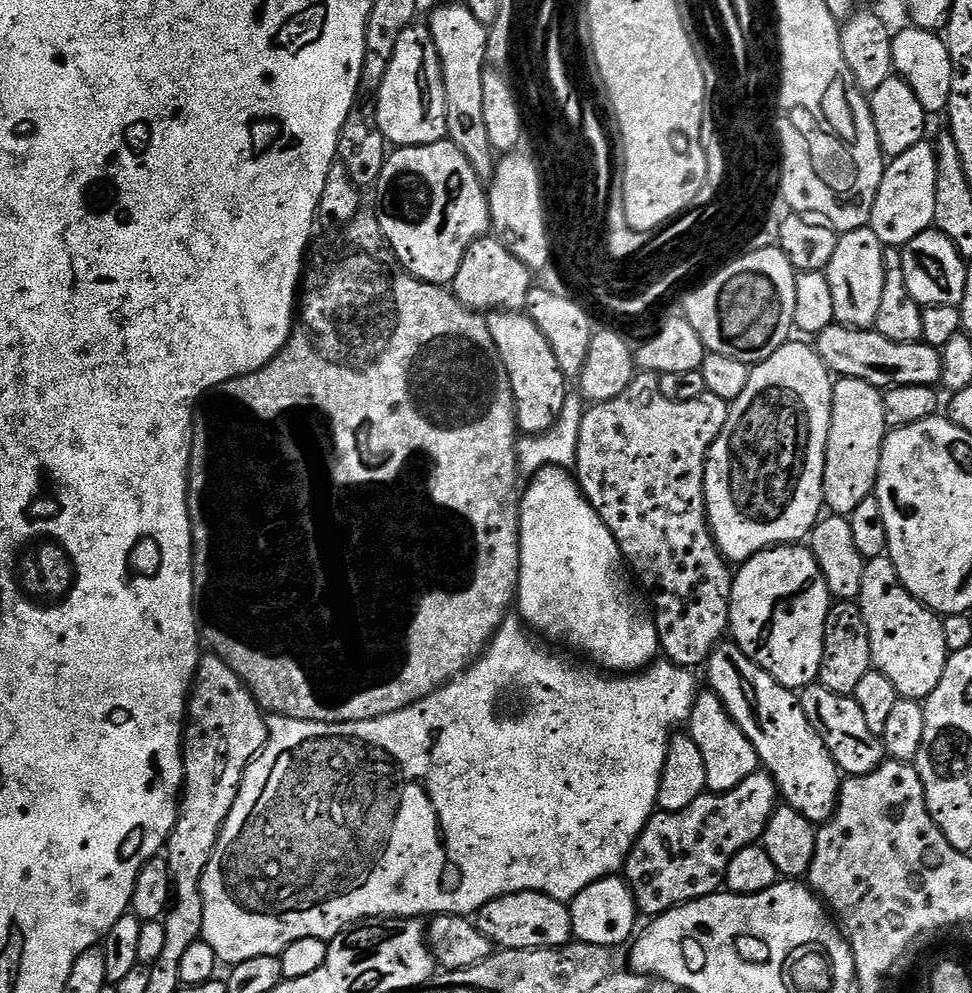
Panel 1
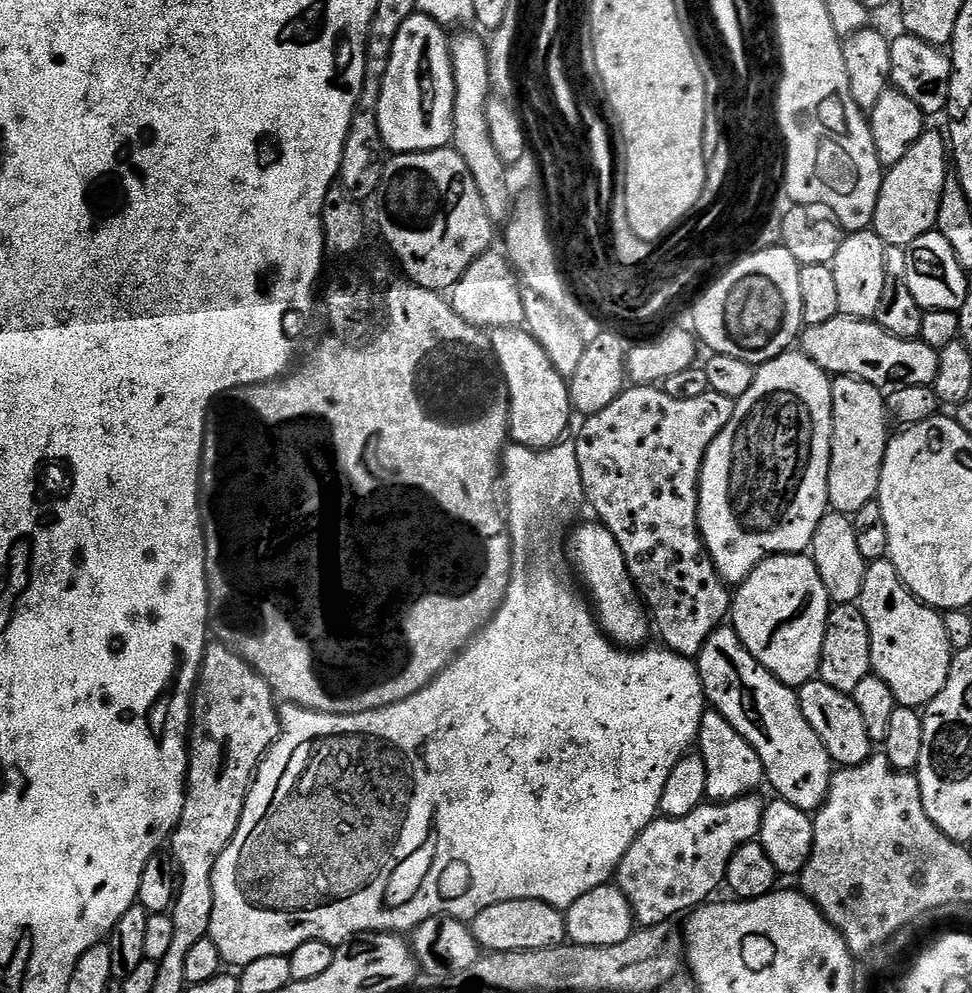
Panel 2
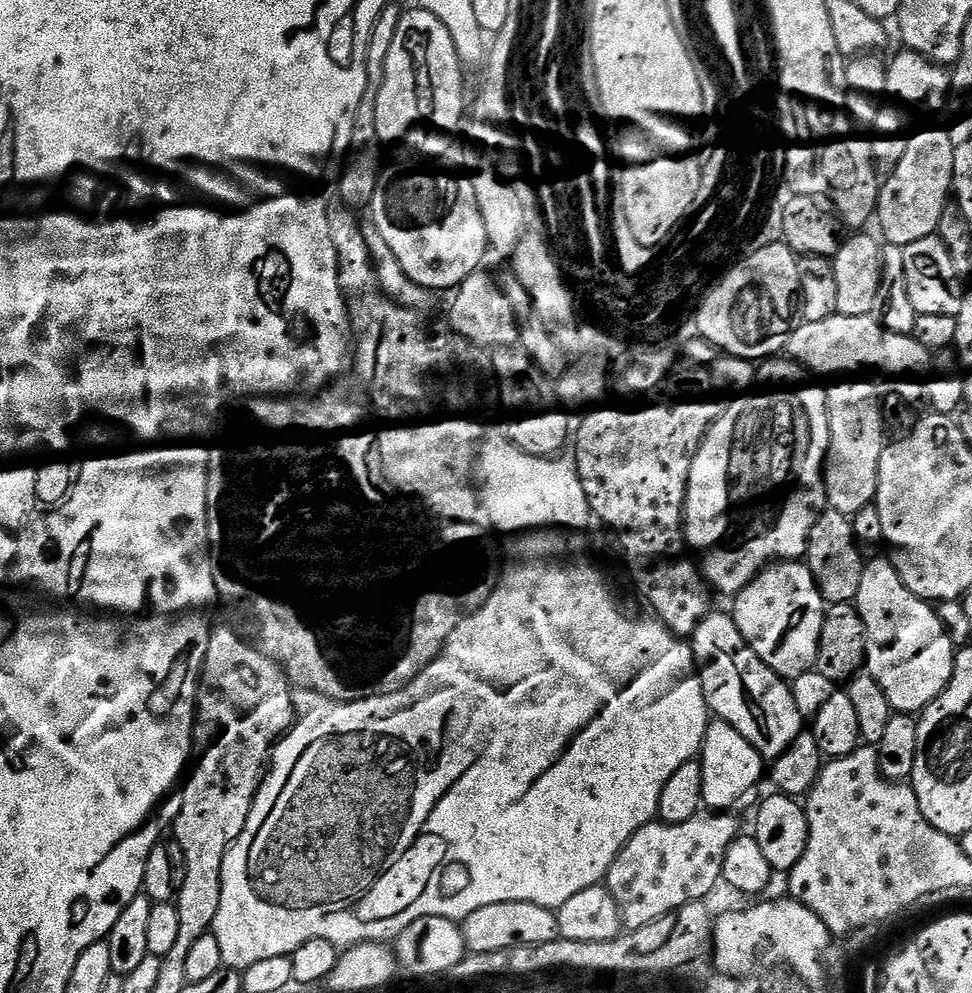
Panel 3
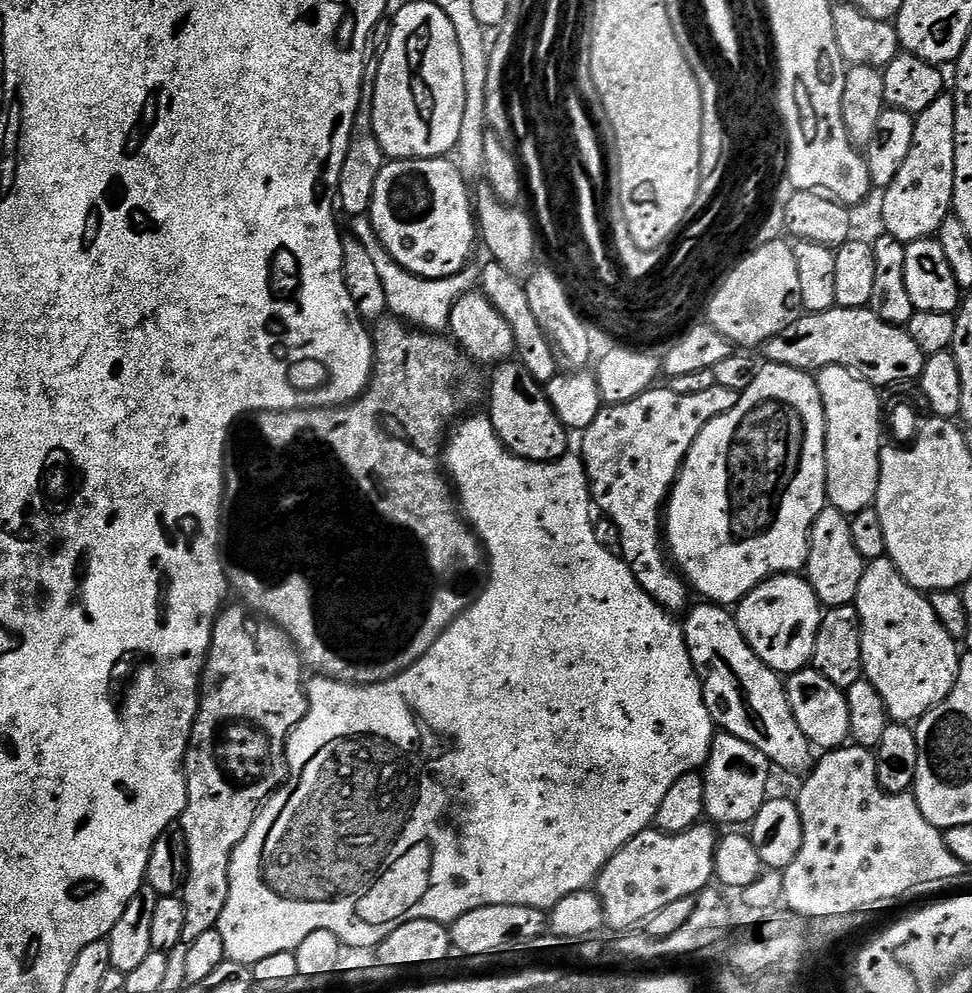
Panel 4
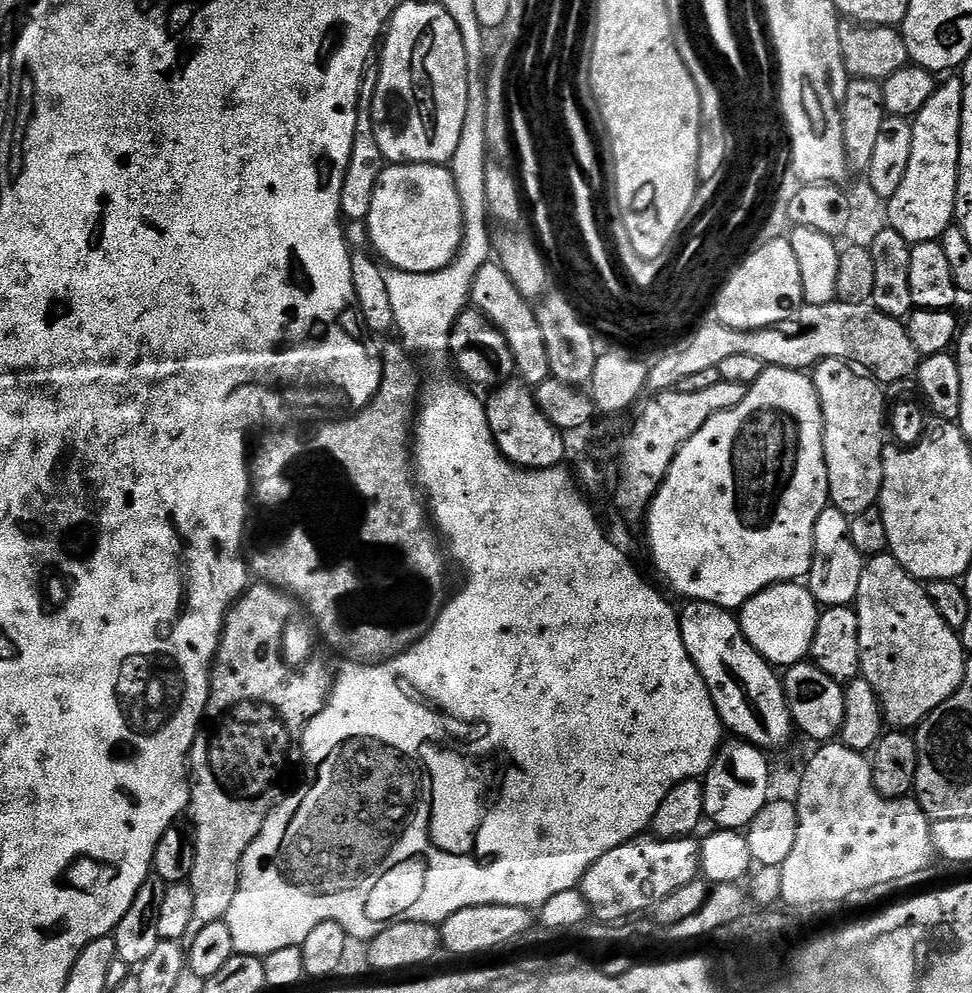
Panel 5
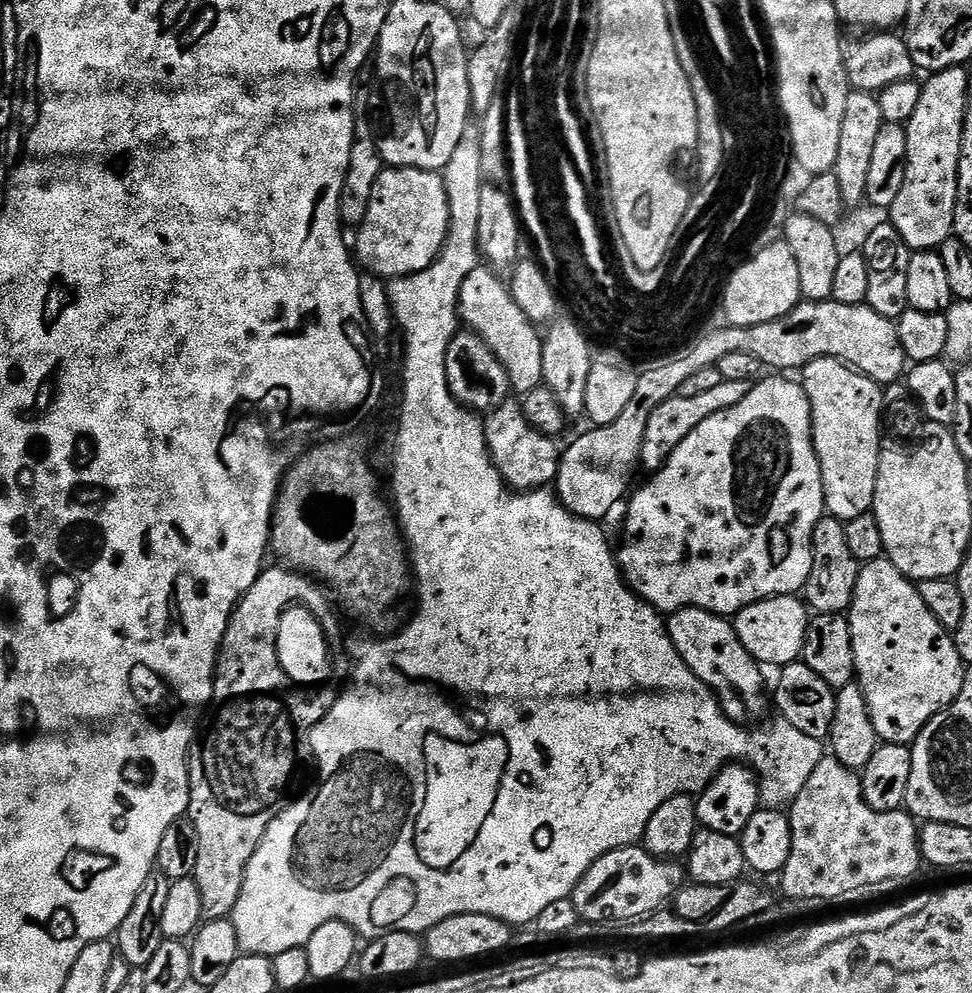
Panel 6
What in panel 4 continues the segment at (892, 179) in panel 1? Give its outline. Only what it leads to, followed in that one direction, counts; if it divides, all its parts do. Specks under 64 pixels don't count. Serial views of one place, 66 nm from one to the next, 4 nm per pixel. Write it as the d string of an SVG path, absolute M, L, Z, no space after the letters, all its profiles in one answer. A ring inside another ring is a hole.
M951 95L939 96L926 110L916 116L914 146L898 178L883 189L884 201L880 204L880 216L884 219L883 231L903 244L926 240L939 233L942 222L953 211L954 150L956 149L956 101Z

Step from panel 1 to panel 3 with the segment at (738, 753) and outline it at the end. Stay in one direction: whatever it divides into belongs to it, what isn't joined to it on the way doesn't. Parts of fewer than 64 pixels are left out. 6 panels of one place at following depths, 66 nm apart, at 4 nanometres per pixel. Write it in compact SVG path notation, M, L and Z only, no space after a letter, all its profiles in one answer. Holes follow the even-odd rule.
M719 718L709 723L698 759L702 766L704 808L713 812L736 810L732 808L738 807L755 790L756 783L766 776L766 761L760 751L750 746L734 726Z

